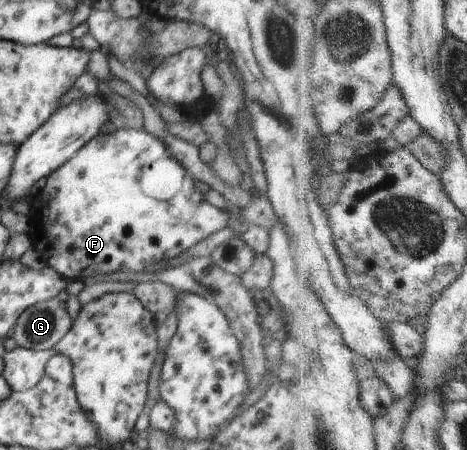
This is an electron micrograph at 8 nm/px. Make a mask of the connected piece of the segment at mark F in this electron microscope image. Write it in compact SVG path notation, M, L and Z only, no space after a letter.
M144 126L142 128L120 128L110 134L99 133L90 142L84 144L74 154L73 158L70 158L58 170L48 175L45 185L37 191L36 195L29 195L31 212L28 214L30 222L26 234L30 238L31 246L38 252L39 257L45 264L52 266L53 270L56 270L60 276L64 276L69 282L83 280L86 276L96 277L100 274L105 275L116 272L143 273L144 270L150 270L152 264L168 262L228 226L229 212L226 212L226 210L221 211L204 200L204 193L197 189L195 181L184 166L168 152L168 146L165 145L164 141L148 133Z

